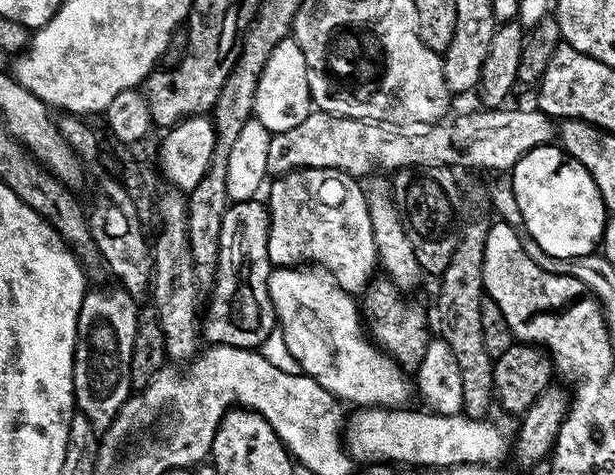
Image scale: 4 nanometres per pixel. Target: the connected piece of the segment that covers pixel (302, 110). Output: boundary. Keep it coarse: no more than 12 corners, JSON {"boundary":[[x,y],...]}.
{"boundary":[[287,37],[256,85],[253,118],[273,136],[311,112],[308,65]]}

